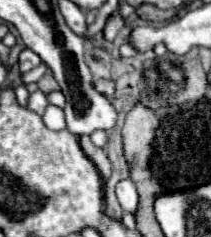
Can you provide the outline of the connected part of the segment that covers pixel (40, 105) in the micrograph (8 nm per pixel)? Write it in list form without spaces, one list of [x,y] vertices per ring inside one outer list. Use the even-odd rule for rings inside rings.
[[[35,91],[35,93],[31,93],[29,95],[29,109],[31,111],[35,111],[37,115],[43,115],[45,113],[45,109],[47,109],[47,99],[45,99],[45,93],[43,91]]]

